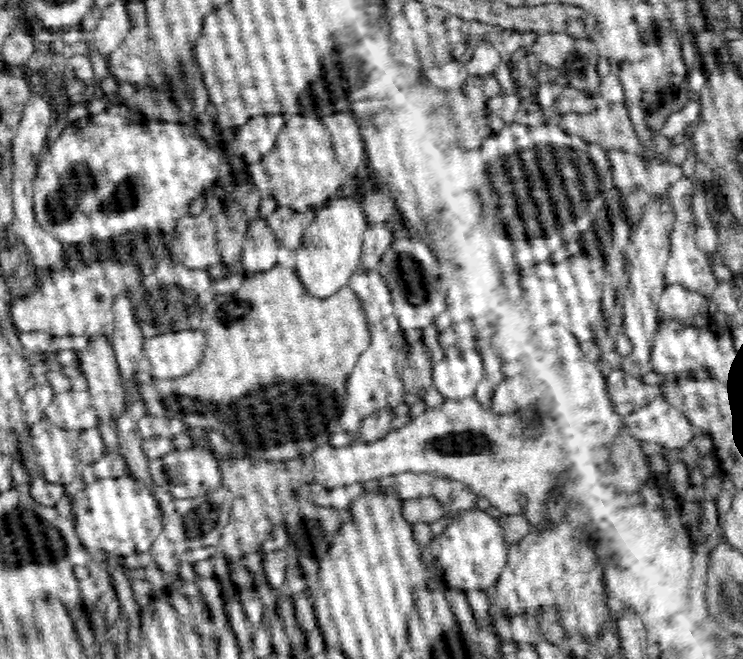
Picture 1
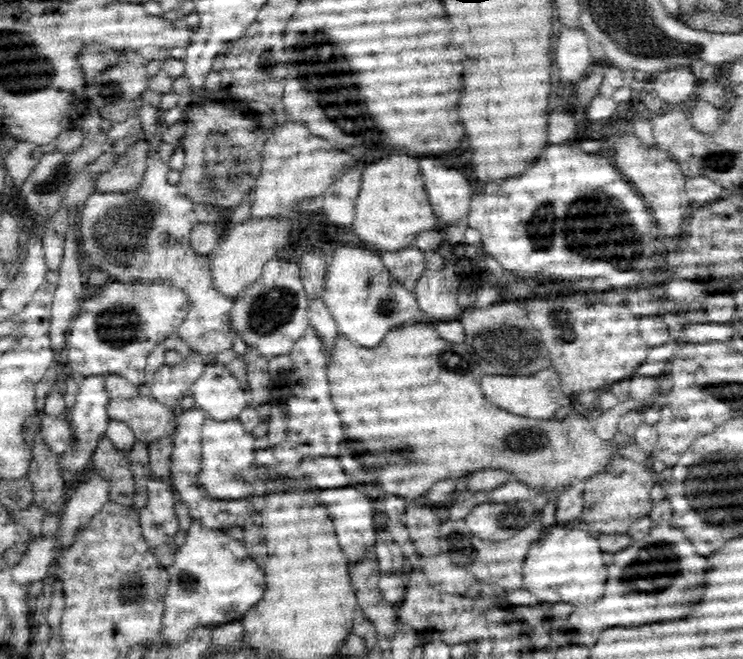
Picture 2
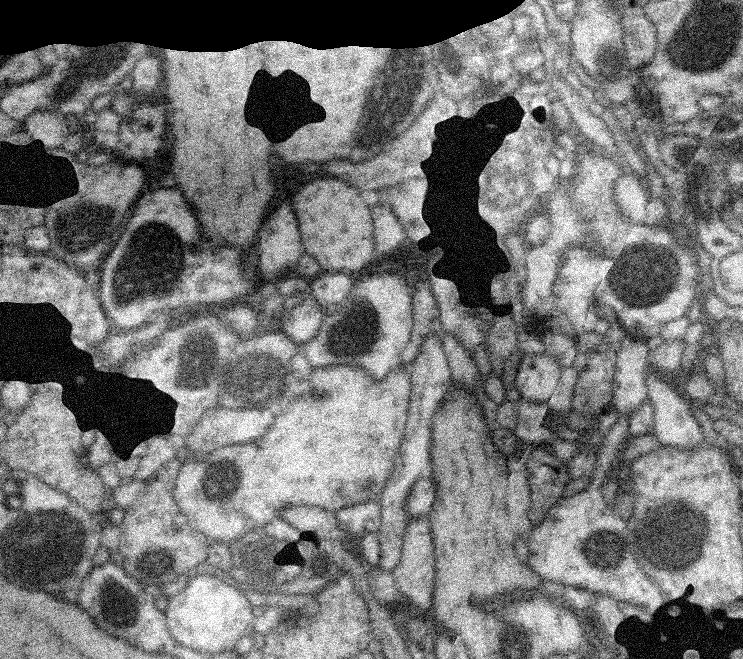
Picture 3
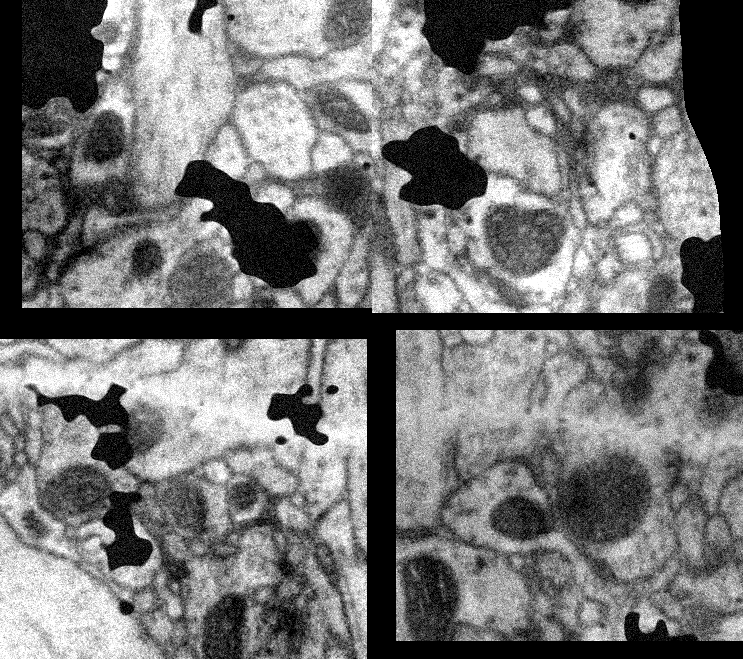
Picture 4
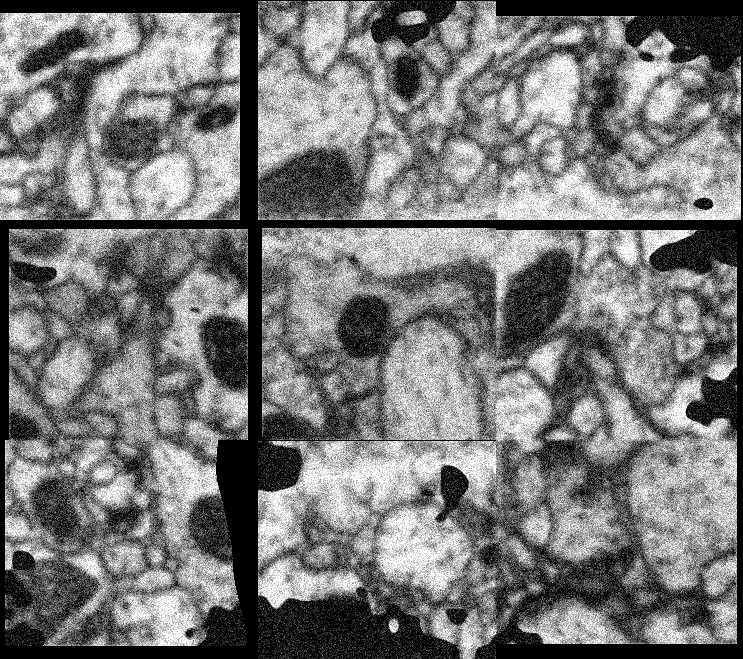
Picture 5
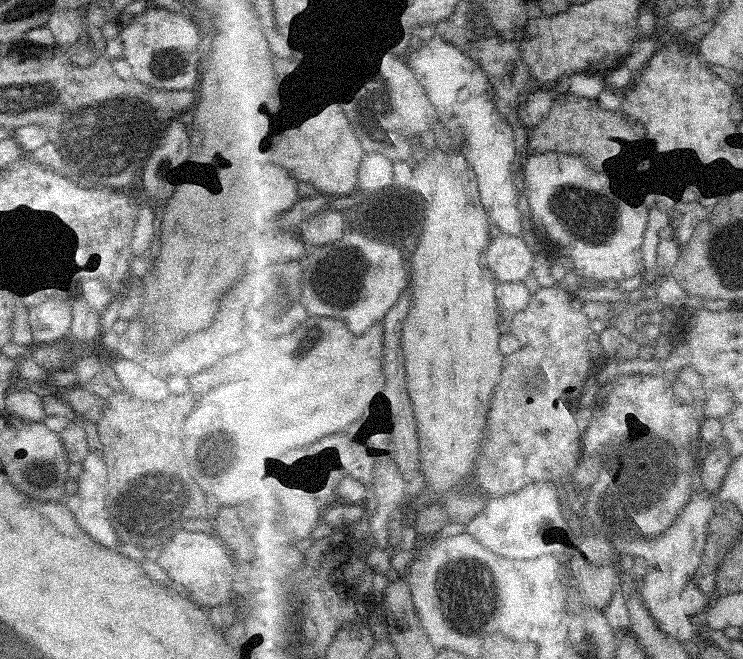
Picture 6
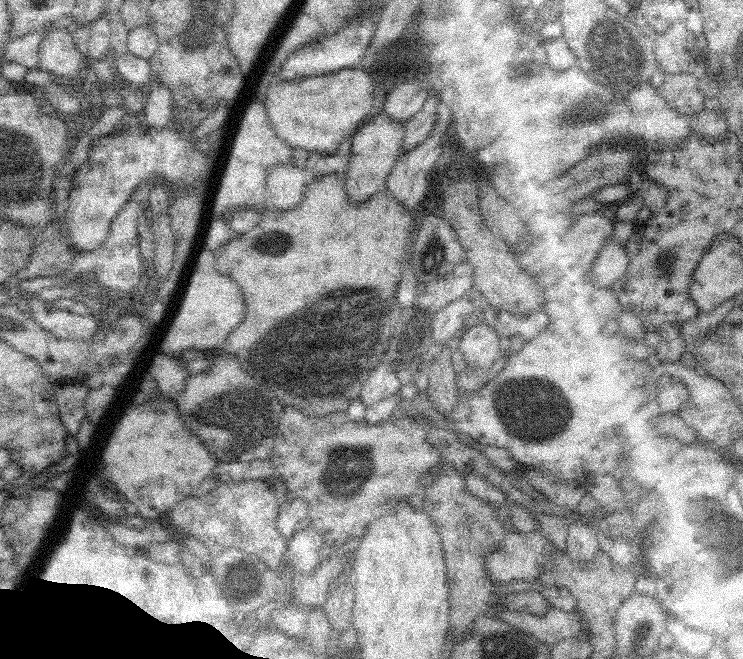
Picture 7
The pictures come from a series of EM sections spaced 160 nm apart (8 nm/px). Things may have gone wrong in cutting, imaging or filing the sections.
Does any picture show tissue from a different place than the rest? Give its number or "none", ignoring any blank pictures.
none

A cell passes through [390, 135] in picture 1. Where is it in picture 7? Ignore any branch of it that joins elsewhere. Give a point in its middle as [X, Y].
[505, 286]

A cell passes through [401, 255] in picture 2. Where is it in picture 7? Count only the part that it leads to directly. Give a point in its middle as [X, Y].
[321, 163]

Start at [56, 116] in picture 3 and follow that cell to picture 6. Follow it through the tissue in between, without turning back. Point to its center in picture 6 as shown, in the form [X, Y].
[65, 27]

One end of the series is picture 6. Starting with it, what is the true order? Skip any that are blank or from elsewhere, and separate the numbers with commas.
6, 4, 3, 2, 1, 5, 7

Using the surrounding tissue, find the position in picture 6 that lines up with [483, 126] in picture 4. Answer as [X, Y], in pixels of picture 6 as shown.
[556, 106]

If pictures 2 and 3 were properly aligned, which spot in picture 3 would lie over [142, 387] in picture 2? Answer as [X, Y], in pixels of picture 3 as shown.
[632, 345]

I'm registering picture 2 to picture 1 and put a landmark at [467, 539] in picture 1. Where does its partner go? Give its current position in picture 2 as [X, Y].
[207, 574]

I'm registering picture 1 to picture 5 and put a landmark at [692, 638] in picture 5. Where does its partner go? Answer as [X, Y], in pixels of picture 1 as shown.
[236, 189]

